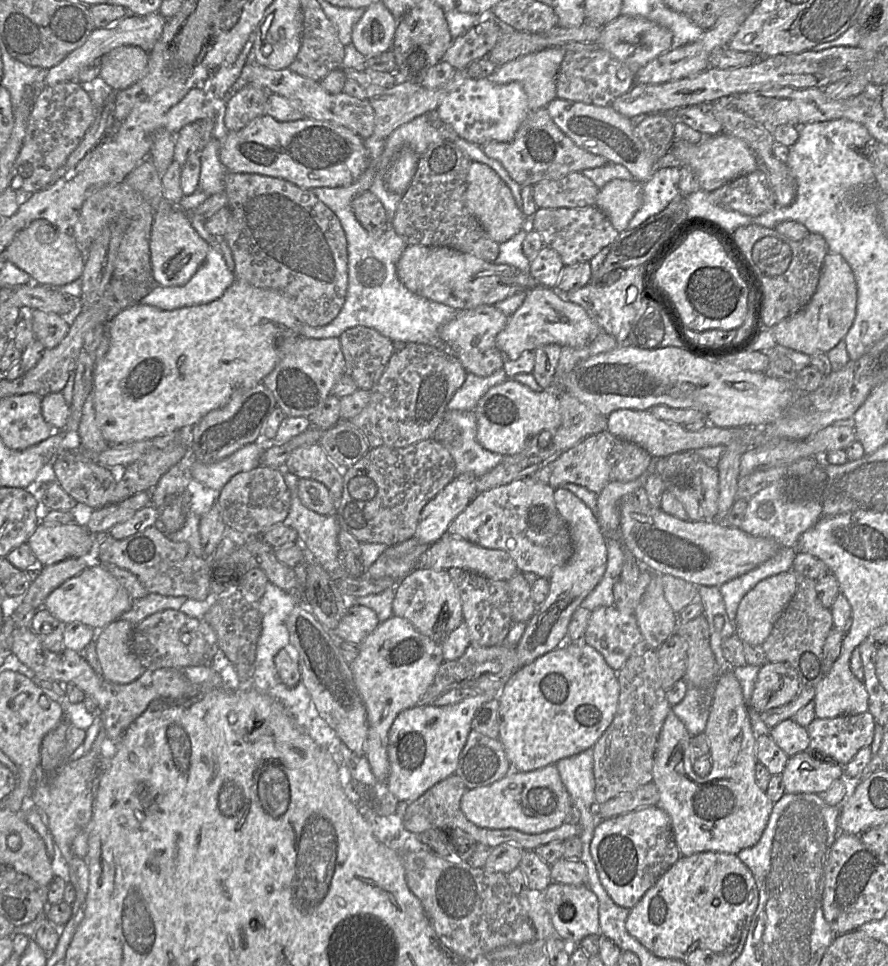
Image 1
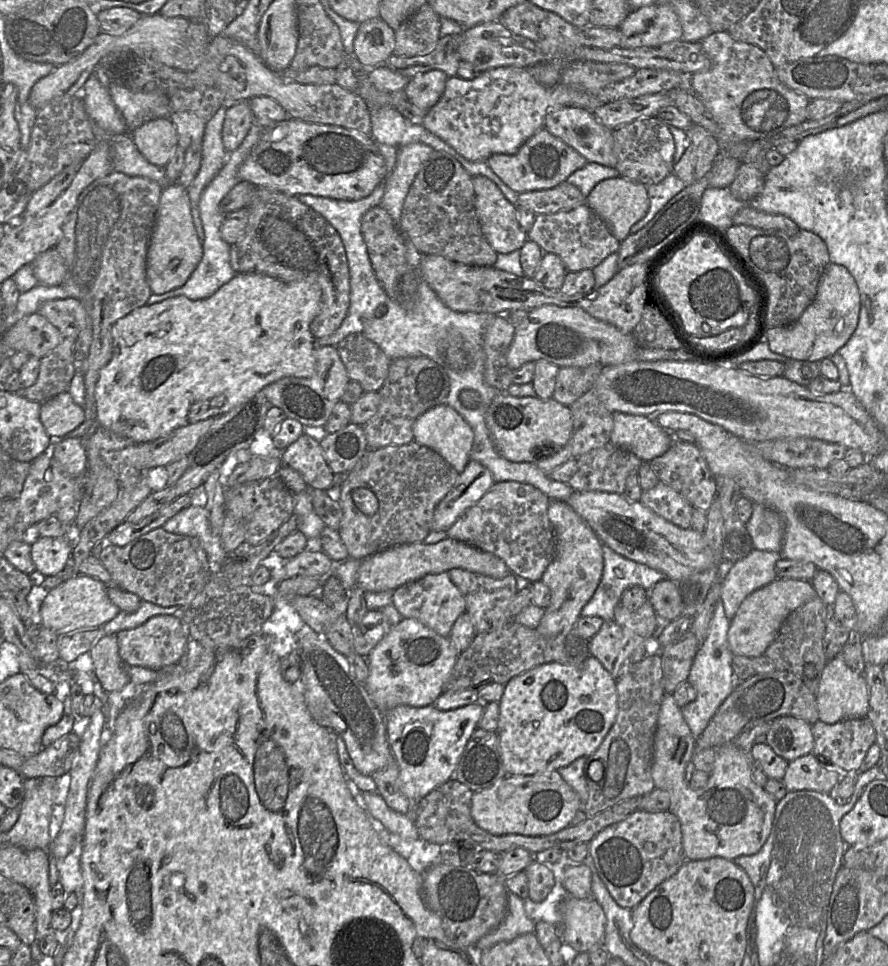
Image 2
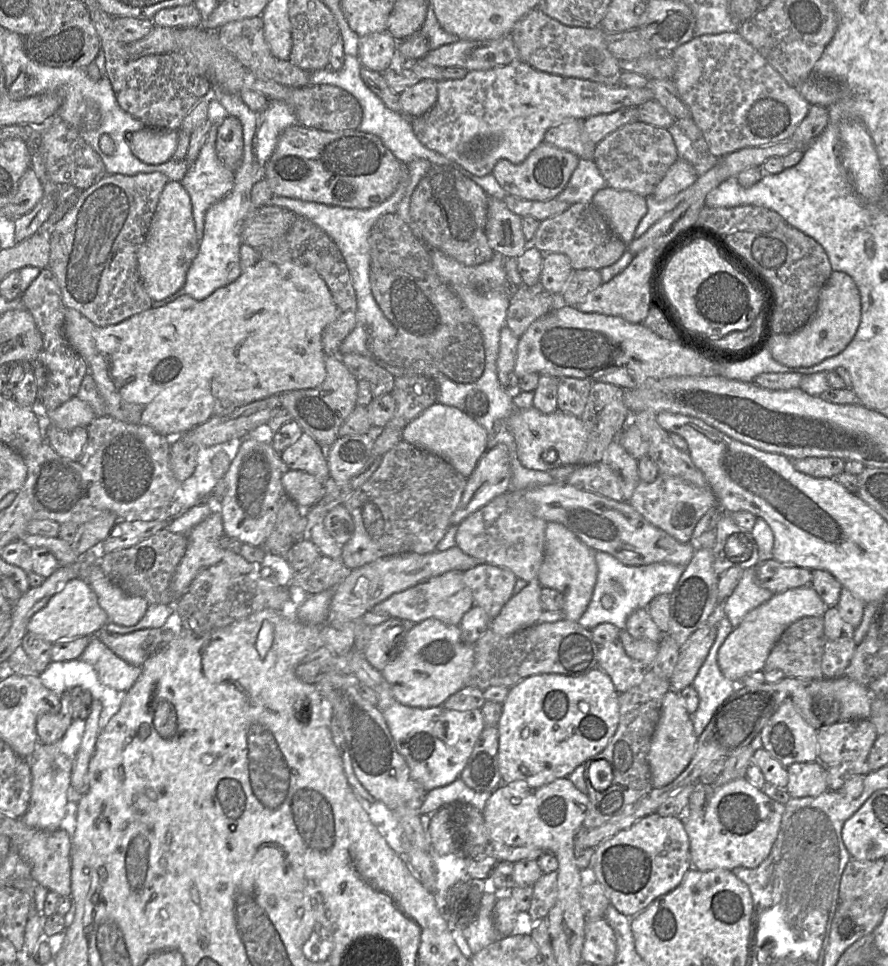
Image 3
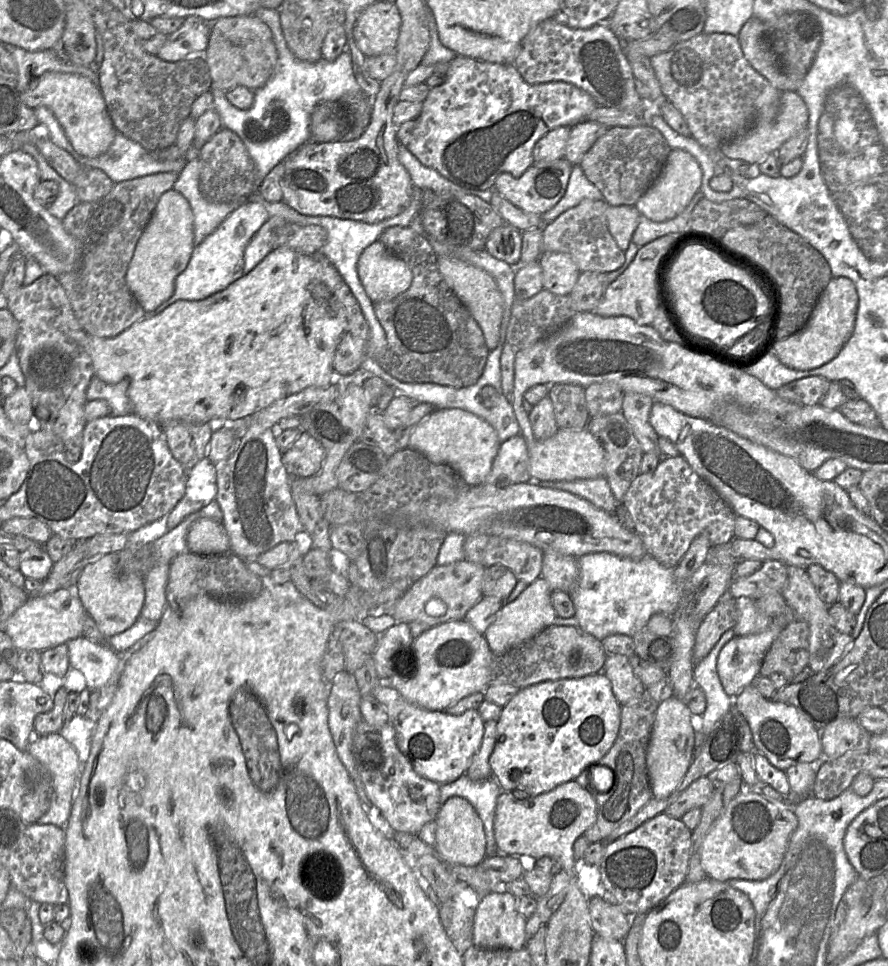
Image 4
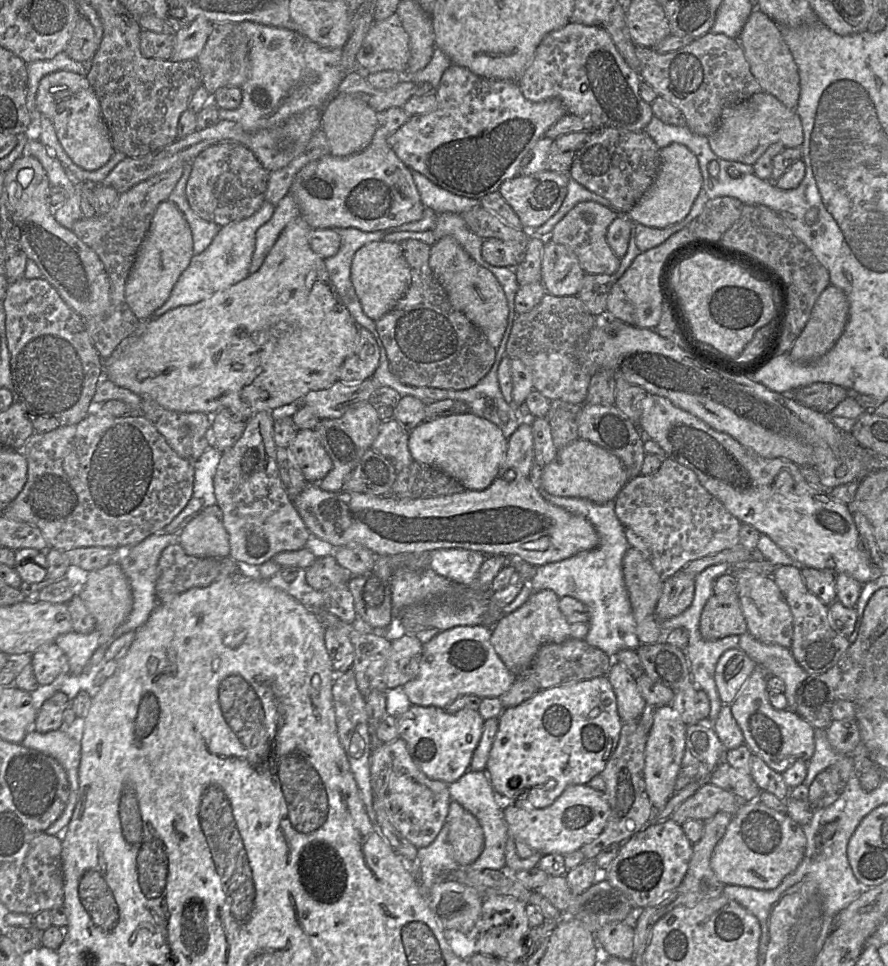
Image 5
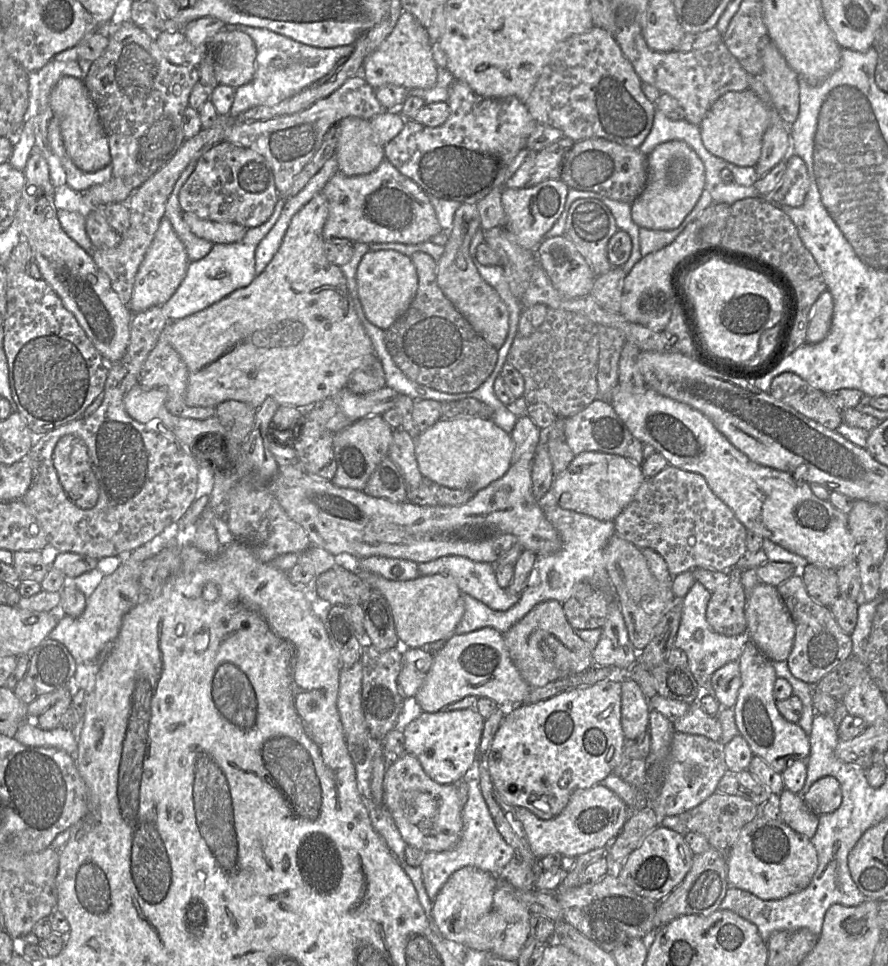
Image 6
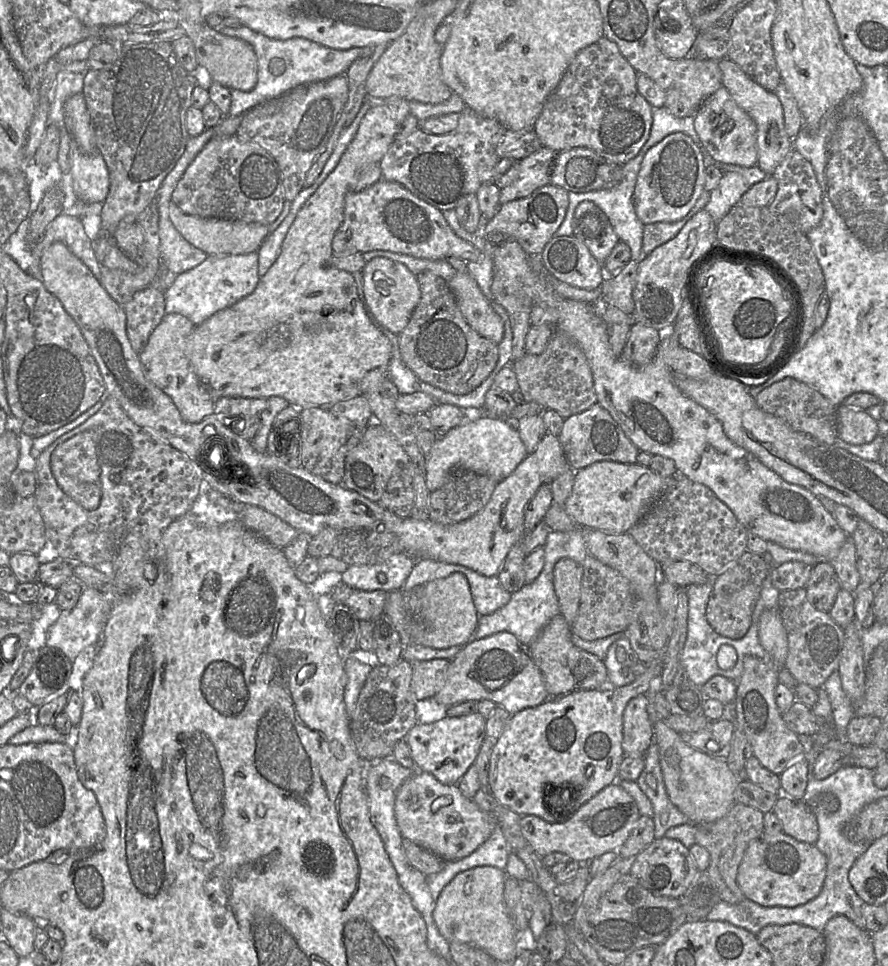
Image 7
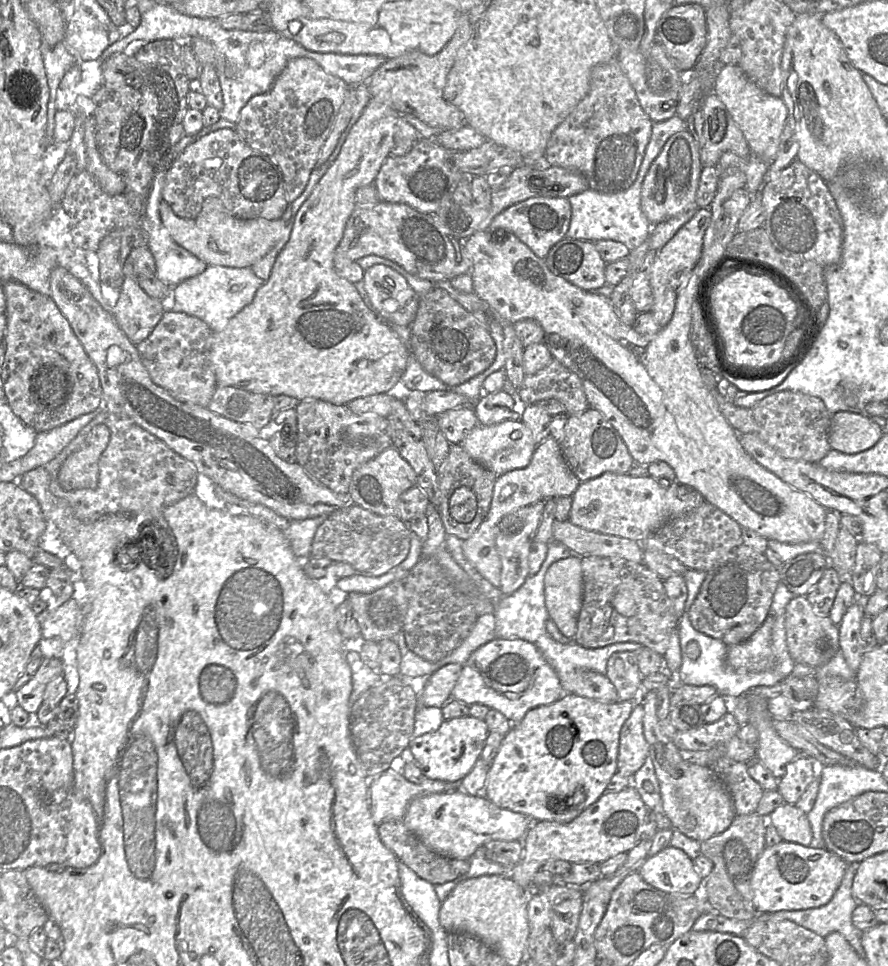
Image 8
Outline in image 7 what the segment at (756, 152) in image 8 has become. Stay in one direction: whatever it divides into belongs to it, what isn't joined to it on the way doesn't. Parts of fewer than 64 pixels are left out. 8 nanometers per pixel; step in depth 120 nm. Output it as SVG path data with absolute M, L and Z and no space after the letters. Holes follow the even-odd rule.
M728 58L718 61L722 74L722 85L727 89L737 105L755 122L757 127L757 166L771 176L775 168L793 149L793 140L784 128L783 108L780 100L772 91L768 91L753 81L736 63Z

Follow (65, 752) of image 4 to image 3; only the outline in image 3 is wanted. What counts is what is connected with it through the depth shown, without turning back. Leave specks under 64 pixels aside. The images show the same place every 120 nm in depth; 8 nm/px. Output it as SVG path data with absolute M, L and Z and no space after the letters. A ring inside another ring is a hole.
M61 739L52 744L39 742L33 753L26 757L31 769L32 787L29 807L21 817L29 827L44 831L60 828L71 807L70 783L74 760L61 751Z

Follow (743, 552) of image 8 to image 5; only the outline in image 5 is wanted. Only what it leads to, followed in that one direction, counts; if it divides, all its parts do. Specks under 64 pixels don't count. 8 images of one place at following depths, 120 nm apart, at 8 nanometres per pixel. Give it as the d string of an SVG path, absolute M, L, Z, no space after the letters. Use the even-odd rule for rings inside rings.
M737 592L712 595L702 610L699 630L705 640L748 632Z

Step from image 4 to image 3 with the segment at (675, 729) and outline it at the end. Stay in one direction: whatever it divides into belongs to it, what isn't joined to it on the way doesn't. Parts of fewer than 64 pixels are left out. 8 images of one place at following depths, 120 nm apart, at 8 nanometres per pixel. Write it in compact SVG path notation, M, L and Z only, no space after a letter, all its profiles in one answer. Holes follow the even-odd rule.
M669 690L664 696L660 718L647 755L653 788L670 784L688 767L695 753L697 740L691 715L680 694Z

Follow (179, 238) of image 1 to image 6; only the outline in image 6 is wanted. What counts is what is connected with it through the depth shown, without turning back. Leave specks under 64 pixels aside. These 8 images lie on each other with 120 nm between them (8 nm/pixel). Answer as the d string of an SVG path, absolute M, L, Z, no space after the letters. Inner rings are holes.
M163 216L136 274L132 297L128 304L131 312L143 312L154 306L161 307L167 302L183 280L188 264L189 259L183 243L169 219Z

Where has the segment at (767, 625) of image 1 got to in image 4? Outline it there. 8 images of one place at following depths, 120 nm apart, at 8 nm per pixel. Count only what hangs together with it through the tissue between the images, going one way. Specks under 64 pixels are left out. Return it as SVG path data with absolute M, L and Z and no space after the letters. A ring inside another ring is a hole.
M788 609L781 616L774 618L765 631L747 636L734 636L723 646L718 655L716 667L720 682L728 696L735 697L745 686L754 682L759 675L765 654L782 629L792 620L794 620L792 611Z

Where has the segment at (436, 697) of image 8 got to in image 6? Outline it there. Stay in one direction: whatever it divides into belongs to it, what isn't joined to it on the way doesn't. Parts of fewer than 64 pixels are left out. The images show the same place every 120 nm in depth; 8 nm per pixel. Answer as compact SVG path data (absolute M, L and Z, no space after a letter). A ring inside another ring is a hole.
M406 648L401 654L398 690L404 698L416 695L432 666L433 655L422 648Z

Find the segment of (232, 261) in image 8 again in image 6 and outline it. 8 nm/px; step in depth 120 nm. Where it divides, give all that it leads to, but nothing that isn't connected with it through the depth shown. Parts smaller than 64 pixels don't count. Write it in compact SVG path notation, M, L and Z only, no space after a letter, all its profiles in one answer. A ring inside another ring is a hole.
M183 211L183 220L193 234L213 244L230 244L239 242L245 236L245 226L232 222L216 222L199 218L194 213Z

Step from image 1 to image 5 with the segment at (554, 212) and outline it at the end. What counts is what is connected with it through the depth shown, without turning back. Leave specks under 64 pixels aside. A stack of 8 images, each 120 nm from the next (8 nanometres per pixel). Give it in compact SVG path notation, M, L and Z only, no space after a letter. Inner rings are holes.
M584 201L575 205L562 220L553 228L551 234L545 240L561 244L572 251L585 274L616 273L620 266L620 259L615 256L606 240L609 225L617 217L613 209L602 206L593 201Z

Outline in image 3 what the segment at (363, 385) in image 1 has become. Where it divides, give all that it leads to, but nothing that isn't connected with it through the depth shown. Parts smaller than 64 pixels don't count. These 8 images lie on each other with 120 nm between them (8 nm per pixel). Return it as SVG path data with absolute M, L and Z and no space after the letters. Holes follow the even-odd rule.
M347 353L344 355L340 355L340 358L343 364L349 370L349 372L357 380L366 380L370 384L373 398L391 393L394 387L395 377L393 377L393 375L388 372L385 368L378 365L373 359L355 353Z

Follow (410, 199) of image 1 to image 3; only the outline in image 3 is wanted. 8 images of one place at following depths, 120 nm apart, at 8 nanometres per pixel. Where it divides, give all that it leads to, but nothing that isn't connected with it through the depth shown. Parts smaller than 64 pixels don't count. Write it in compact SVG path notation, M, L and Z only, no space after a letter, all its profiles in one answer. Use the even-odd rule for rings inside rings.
M456 163L431 164L411 195L410 216L421 233L422 242L428 248L438 249L465 266L477 266L489 261L495 254L485 235L489 197L479 185L464 176L461 170L463 169Z

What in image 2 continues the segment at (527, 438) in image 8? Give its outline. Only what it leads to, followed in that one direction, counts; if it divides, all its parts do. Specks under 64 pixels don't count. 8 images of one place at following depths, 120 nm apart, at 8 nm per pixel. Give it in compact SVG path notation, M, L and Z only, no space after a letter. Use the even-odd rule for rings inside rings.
M447 404L437 405L417 418L413 425L414 442L440 454L458 473L464 471L470 461L474 432L467 421Z

